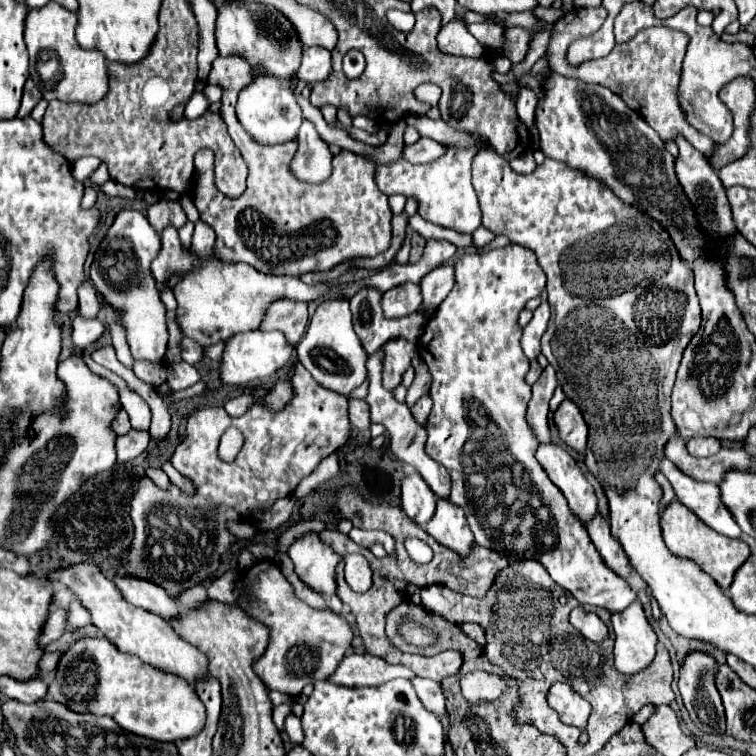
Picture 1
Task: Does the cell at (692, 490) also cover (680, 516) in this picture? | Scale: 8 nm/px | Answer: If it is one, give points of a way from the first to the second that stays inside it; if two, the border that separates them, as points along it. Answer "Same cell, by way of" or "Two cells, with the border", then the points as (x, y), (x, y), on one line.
Two cells, with the border (676, 499), (682, 502), (689, 510), (692, 510), (700, 518), (700, 521), (703, 521), (715, 532), (727, 536), (727, 538), (740, 539)

